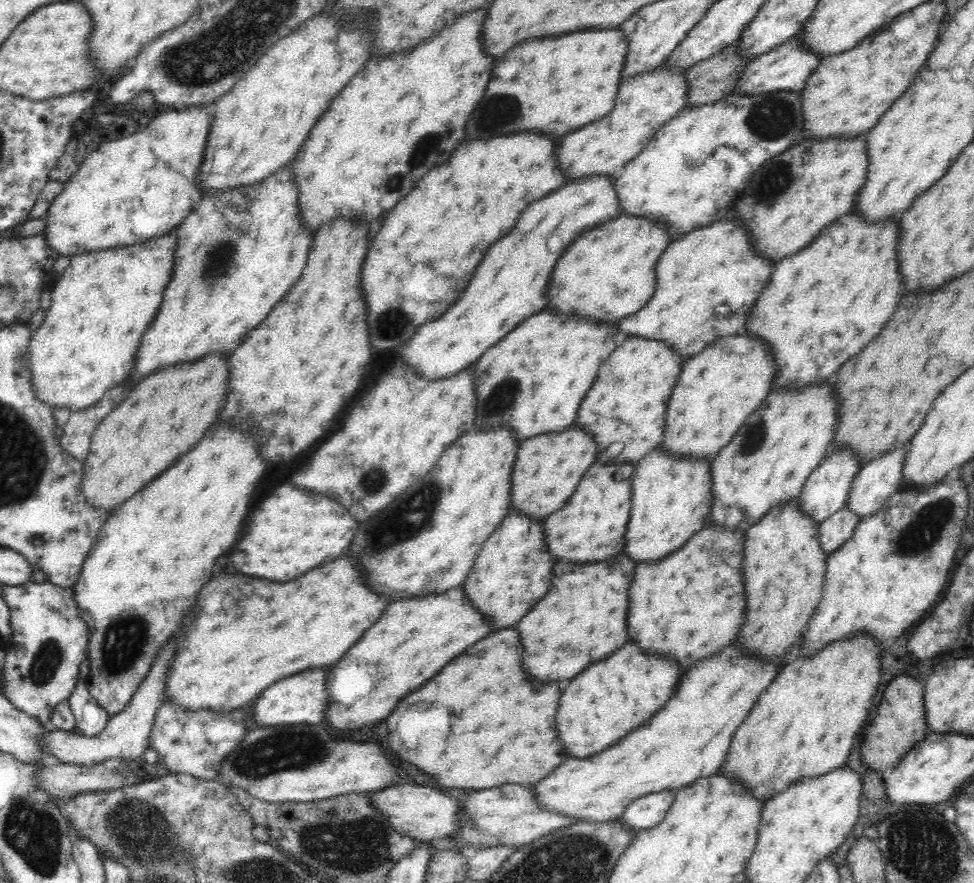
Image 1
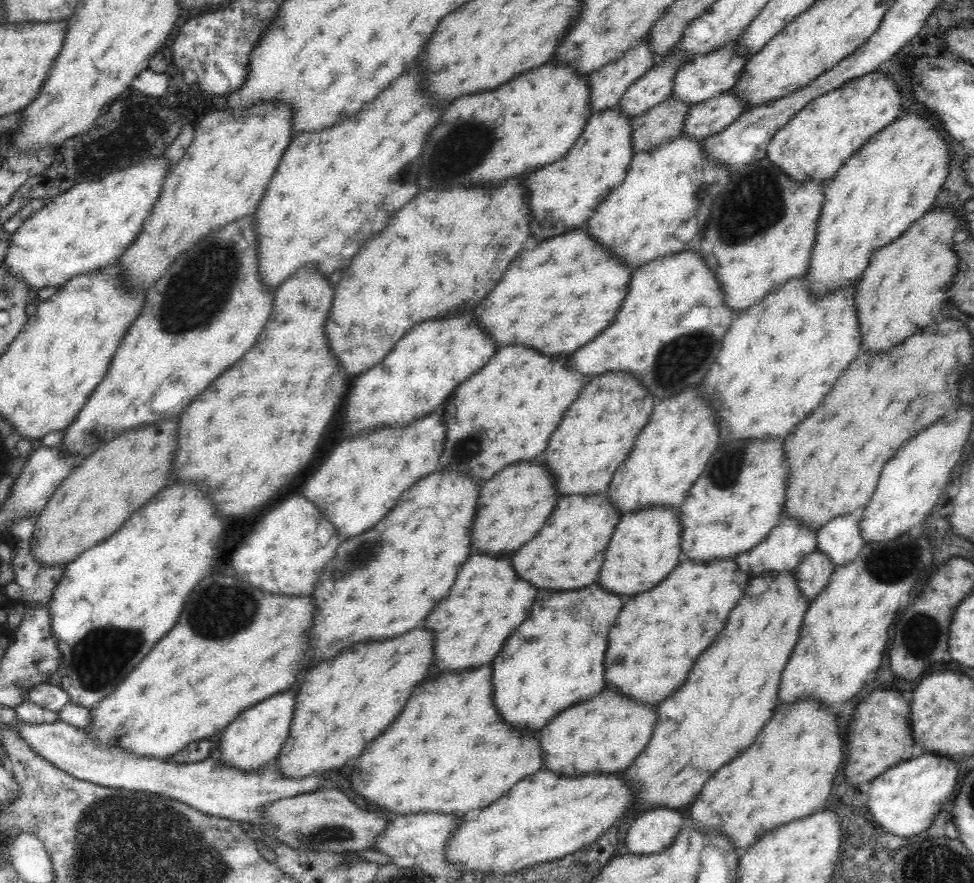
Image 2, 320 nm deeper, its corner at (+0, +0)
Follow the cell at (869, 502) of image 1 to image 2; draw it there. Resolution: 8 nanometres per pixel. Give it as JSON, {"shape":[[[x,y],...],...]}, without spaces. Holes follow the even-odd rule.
{"shape":[[[860,509],[851,515],[838,515],[816,532],[815,550],[824,553],[834,569],[854,562],[865,545],[858,531],[862,512]]]}

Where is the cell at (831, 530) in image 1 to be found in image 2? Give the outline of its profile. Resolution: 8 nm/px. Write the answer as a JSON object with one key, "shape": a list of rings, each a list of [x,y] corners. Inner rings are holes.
{"shape":[[[815,550],[807,554],[794,570],[794,579],[800,589],[800,595],[804,595],[810,604],[829,583],[834,567],[830,559],[824,553]]]}

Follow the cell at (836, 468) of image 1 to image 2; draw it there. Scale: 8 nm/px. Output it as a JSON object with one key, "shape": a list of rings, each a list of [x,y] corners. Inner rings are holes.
{"shape":[[[781,518],[778,524],[770,530],[768,536],[762,540],[762,544],[758,544],[756,548],[752,548],[752,552],[744,552],[740,556],[736,556],[736,564],[740,566],[742,572],[746,572],[751,578],[760,577],[760,574],[772,575],[772,577],[783,575],[786,573],[794,574],[795,568],[801,563],[801,560],[807,554],[813,553],[816,549],[816,536],[814,531],[808,531],[804,527],[798,525],[796,519]]]}

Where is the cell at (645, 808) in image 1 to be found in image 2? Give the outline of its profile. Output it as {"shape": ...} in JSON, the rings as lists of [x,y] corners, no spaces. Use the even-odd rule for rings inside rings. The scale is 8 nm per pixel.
{"shape":[[[666,808],[640,814],[633,820],[624,840],[628,853],[652,856],[672,848],[687,822],[678,811]]]}

